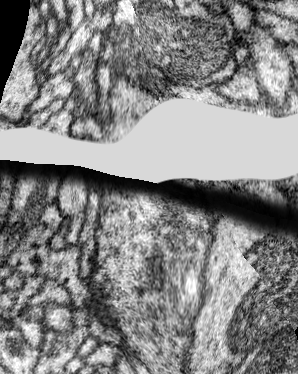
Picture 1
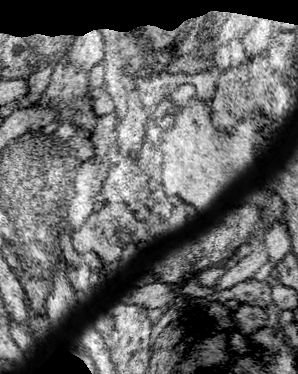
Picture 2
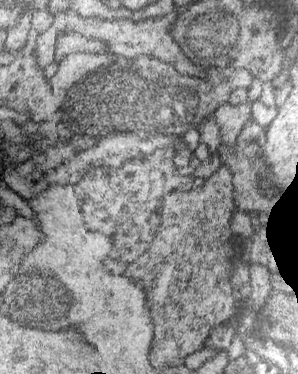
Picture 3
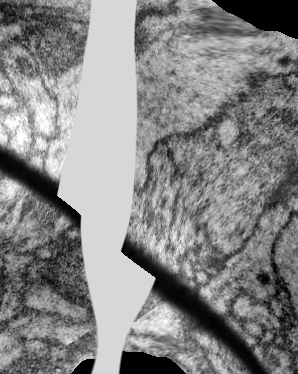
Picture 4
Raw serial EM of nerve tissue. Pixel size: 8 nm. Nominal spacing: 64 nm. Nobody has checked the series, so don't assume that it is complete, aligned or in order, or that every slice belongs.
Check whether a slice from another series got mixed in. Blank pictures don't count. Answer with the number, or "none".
none

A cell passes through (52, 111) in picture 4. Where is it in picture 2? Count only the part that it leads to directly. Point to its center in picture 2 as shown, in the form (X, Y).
(262, 83)

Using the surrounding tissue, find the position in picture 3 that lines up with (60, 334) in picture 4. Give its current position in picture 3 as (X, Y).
(109, 31)

